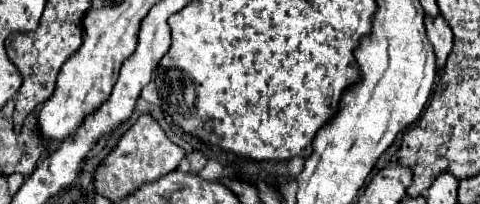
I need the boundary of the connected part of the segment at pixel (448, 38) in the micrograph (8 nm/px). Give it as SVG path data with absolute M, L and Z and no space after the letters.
M436 17L436 21L426 19L426 35L434 49L436 67L440 71L452 49L452 31L448 29L448 23L444 21L444 17Z

